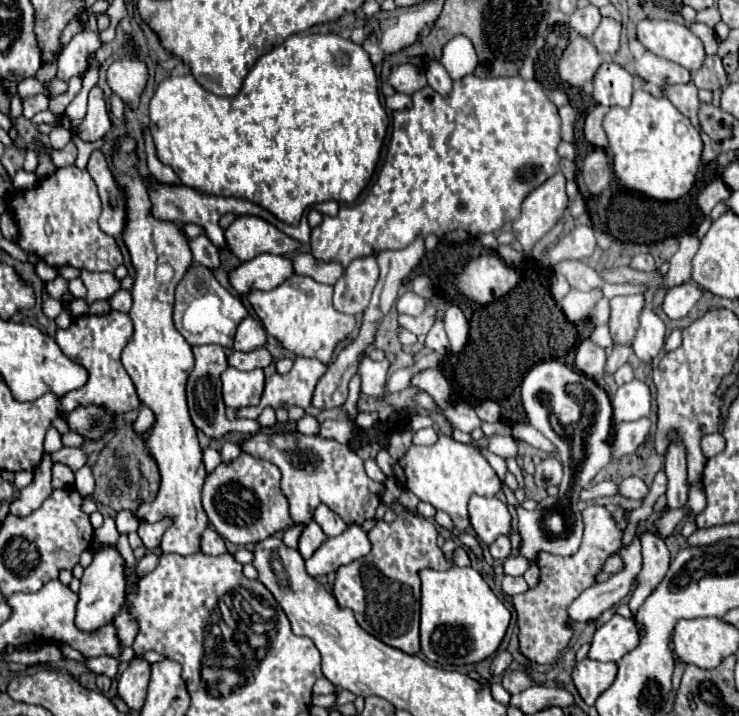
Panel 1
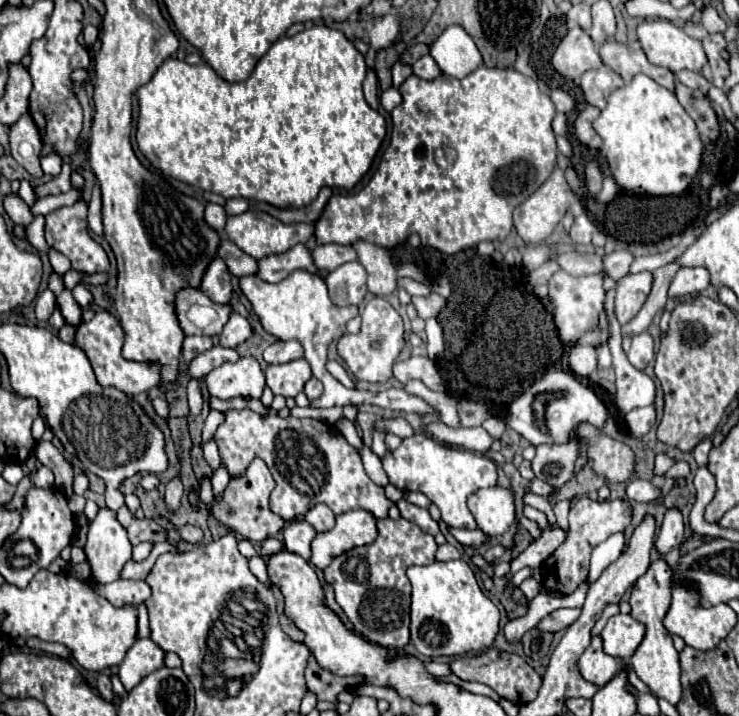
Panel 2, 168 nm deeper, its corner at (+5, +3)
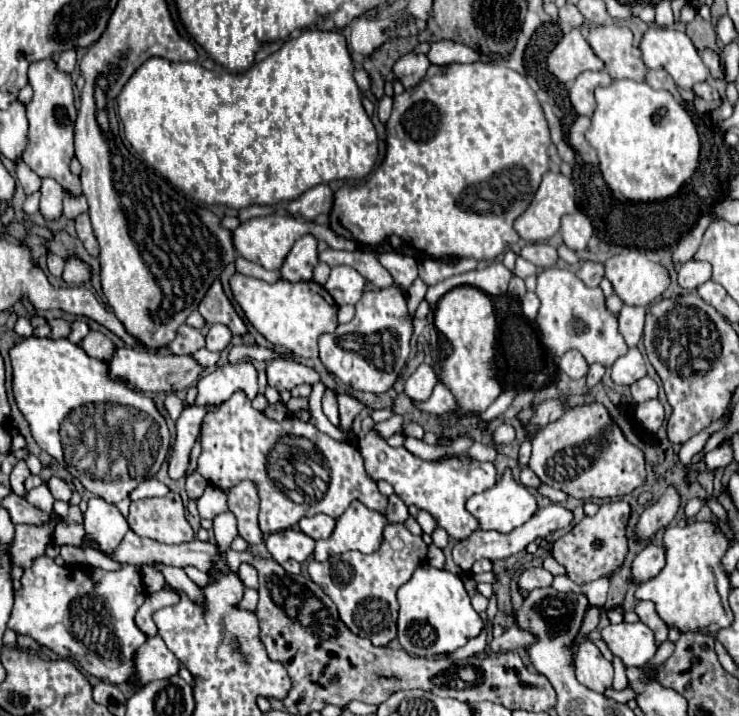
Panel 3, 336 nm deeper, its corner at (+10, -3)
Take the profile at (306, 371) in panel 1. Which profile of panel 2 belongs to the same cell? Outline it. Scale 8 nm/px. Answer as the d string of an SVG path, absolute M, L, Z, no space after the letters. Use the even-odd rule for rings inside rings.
M297 359L281 365L269 365L265 375L267 375L267 385L275 395L295 397L309 381L311 367L305 359Z

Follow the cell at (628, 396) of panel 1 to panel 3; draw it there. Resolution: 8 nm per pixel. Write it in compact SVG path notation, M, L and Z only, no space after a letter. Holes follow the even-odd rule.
M644 377L630 385L630 397L634 403L644 403L648 399L654 399L656 395L658 395L658 385L650 377Z

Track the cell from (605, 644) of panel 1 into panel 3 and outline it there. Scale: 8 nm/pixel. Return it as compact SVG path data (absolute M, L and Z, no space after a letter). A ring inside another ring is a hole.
M640 621L608 625L602 629L602 639L626 667L644 665L656 653L654 633Z

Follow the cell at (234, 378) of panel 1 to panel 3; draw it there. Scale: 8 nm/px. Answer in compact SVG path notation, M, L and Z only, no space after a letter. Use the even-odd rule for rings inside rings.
M250 361L242 363L226 363L216 371L204 375L198 381L198 399L196 405L204 403L224 403L234 395L234 391L244 391L248 399L258 395L256 369Z

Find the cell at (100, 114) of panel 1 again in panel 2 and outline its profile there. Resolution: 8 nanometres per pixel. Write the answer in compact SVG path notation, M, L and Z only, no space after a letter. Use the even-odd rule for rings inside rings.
M69 163L63 165L63 171L59 177L51 179L49 183L45 185L39 185L35 189L35 193L39 197L47 197L47 195L61 195L61 193L67 193L71 189L71 169L69 169Z

